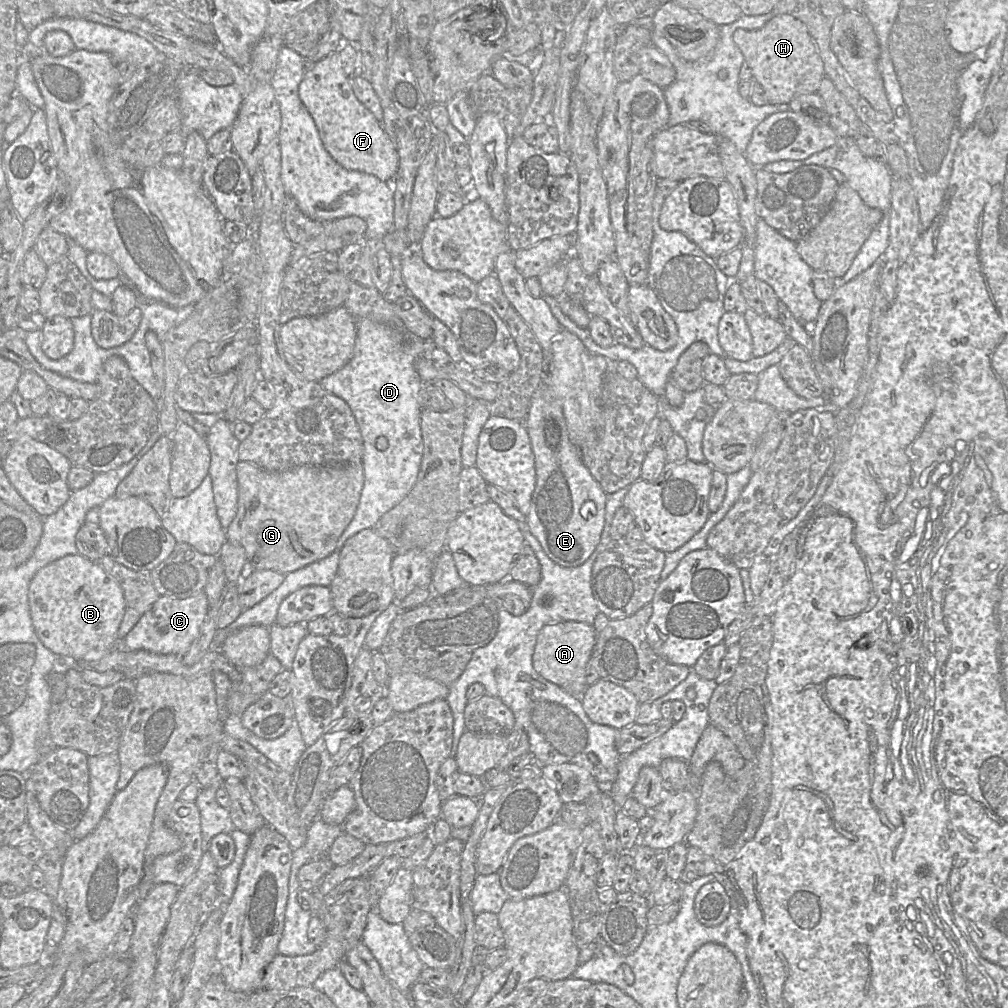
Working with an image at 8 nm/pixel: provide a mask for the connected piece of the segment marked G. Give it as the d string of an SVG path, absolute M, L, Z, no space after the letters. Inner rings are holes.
M239 461L236 471L238 482L238 506L234 520L226 529L227 542L243 547L247 562L251 563L255 570L270 570L284 575L319 561L336 550L339 537L355 515L364 486L364 474L361 462L344 465L306 465L284 471L273 472L264 470L247 461Z

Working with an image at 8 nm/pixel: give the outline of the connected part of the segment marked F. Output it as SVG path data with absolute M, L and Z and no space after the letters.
M338 50L308 67L299 85L298 94L314 119L325 149L338 164L348 170L373 175L384 182L393 181L399 168L397 150L381 122L355 96L350 76L345 73L342 67Z

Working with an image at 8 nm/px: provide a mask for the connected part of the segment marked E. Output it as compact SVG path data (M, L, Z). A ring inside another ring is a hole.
M545 382L534 392L523 423L530 438L536 472L536 487L526 516L528 528L553 562L566 568L579 567L599 545L608 495L584 464L580 450L571 442L560 402L552 399Z

